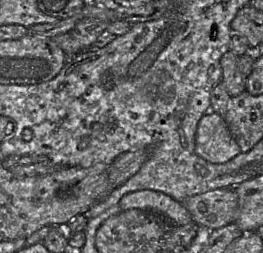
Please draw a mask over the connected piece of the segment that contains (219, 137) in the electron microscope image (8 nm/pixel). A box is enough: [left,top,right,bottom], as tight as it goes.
[195,111,242,163]

